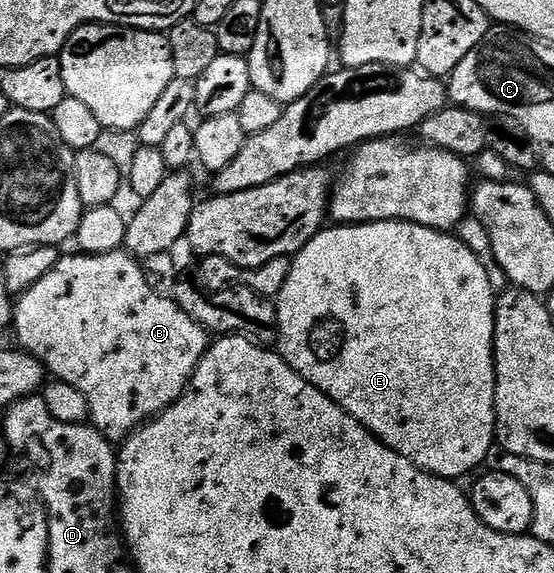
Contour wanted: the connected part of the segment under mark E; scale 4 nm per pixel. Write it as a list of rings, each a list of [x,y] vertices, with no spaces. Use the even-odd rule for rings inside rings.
[[[377,220],[371,224],[326,226],[317,232],[291,259],[288,282],[276,297],[278,310],[277,351],[283,360],[307,380],[316,390],[332,398],[352,418],[359,420],[373,436],[398,452],[423,472],[431,476],[459,478],[465,472],[485,461],[491,445],[495,443],[494,403],[496,378],[494,377],[494,309],[496,294],[488,282],[488,274],[468,246],[450,232],[437,232],[407,220]]]

